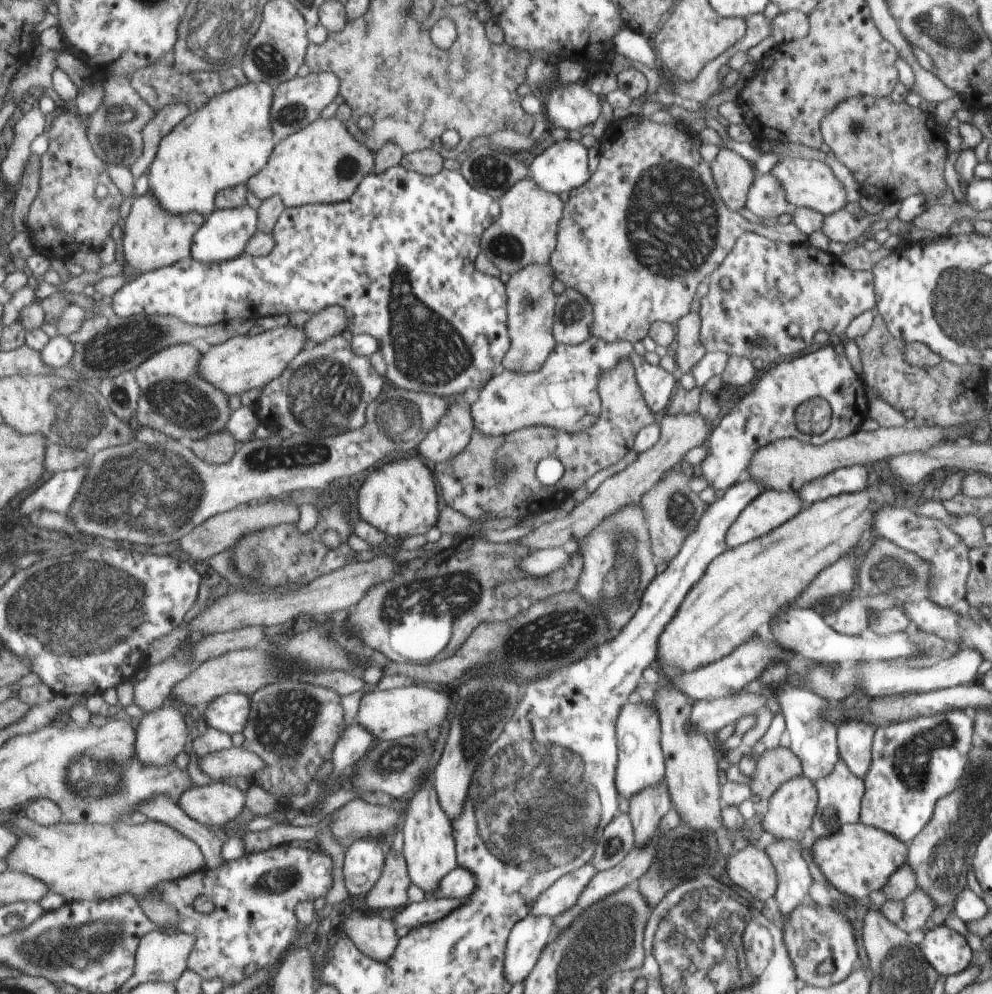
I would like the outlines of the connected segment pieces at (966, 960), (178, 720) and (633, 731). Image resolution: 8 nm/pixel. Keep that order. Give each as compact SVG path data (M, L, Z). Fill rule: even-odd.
M945 924L928 931L919 946L940 976L962 972L972 962L972 950L966 938Z
M164 706L141 719L137 729L137 757L147 767L170 767L177 758L186 751L188 738L194 733L194 728L188 728L188 716L184 716L178 708Z
M627 702L620 709L616 721L616 736L619 748L619 763L617 764L617 778L615 785L620 796L630 800L633 794L654 786L655 784L664 784L665 778L665 758L661 747L661 722L657 708L653 702Z

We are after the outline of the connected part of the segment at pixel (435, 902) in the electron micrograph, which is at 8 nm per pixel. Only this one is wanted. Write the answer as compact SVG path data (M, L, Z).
M428 896L419 903L410 903L402 908L393 922L397 927L414 928L444 918L451 910L461 905L466 899L430 899Z

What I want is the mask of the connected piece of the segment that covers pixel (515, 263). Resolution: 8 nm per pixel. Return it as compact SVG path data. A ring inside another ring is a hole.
M530 176L516 182L499 199L501 216L486 230L486 256L495 266L509 275L533 264L548 262L550 254L557 248L558 228L564 202L560 195L539 187Z

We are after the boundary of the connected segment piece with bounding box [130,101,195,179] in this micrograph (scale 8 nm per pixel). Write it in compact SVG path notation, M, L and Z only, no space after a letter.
M186 101L177 102L175 105L168 105L160 110L156 118L149 122L145 128L145 153L136 164L130 168L134 178L138 179L144 172L151 170L152 163L157 159L161 142L180 124L184 123L193 114L195 107Z

